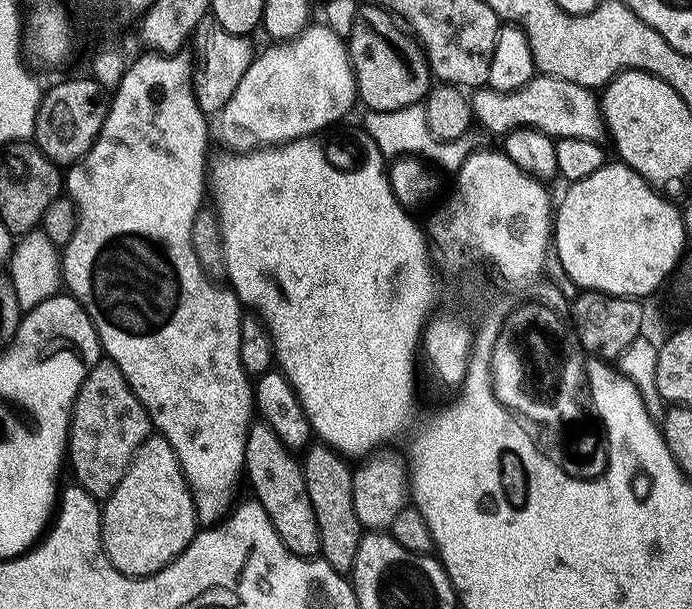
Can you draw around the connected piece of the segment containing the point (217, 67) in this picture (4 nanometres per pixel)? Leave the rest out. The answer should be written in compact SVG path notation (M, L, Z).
M211 14L206 15L198 22L193 35L192 46L198 67L195 69L192 81L193 94L196 96L197 105L205 114L220 113L227 100L242 81L249 64L256 55L249 37L236 36L226 32Z

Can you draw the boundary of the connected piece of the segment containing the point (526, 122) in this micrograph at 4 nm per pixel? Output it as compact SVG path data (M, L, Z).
M544 73L533 76L526 86L512 92L494 91L481 86L471 93L468 101L477 125L480 124L486 131L497 136L503 136L515 128L530 127L555 140L566 137L598 142L606 132L598 98L593 89Z

